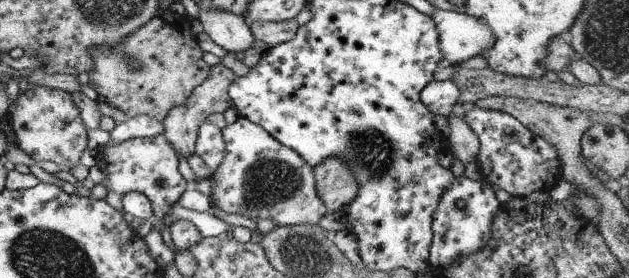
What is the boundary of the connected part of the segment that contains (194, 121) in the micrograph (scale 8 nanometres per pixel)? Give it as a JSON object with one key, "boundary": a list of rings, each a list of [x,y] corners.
{"boundary":[[[221,63],[210,67],[210,72],[207,72],[207,78],[199,86],[192,90],[192,94],[188,96],[188,100],[182,106],[174,106],[168,110],[166,118],[162,120],[163,136],[170,142],[170,146],[178,156],[188,158],[190,154],[194,153],[194,142],[196,141],[197,129],[205,118],[213,113],[224,113],[224,111],[231,105],[230,98],[228,98],[227,89],[232,80],[236,76],[232,74]]]}

